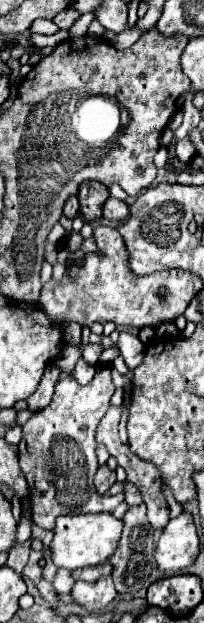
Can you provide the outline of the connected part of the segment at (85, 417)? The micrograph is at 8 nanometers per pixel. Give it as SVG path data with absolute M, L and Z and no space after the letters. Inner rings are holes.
M109 368L99 370L87 386L75 384L75 380L71 378L61 378L55 386L51 404L41 410L35 410L29 422L23 426L23 438L19 442L19 464L29 482L29 502L31 502L31 516L35 524L53 530L55 518L61 514L101 514L101 512L115 510L115 506L123 502L123 498L99 496L93 484L93 476L99 467L95 453L95 428L99 420L105 416L113 392L115 392L115 384L111 380Z

